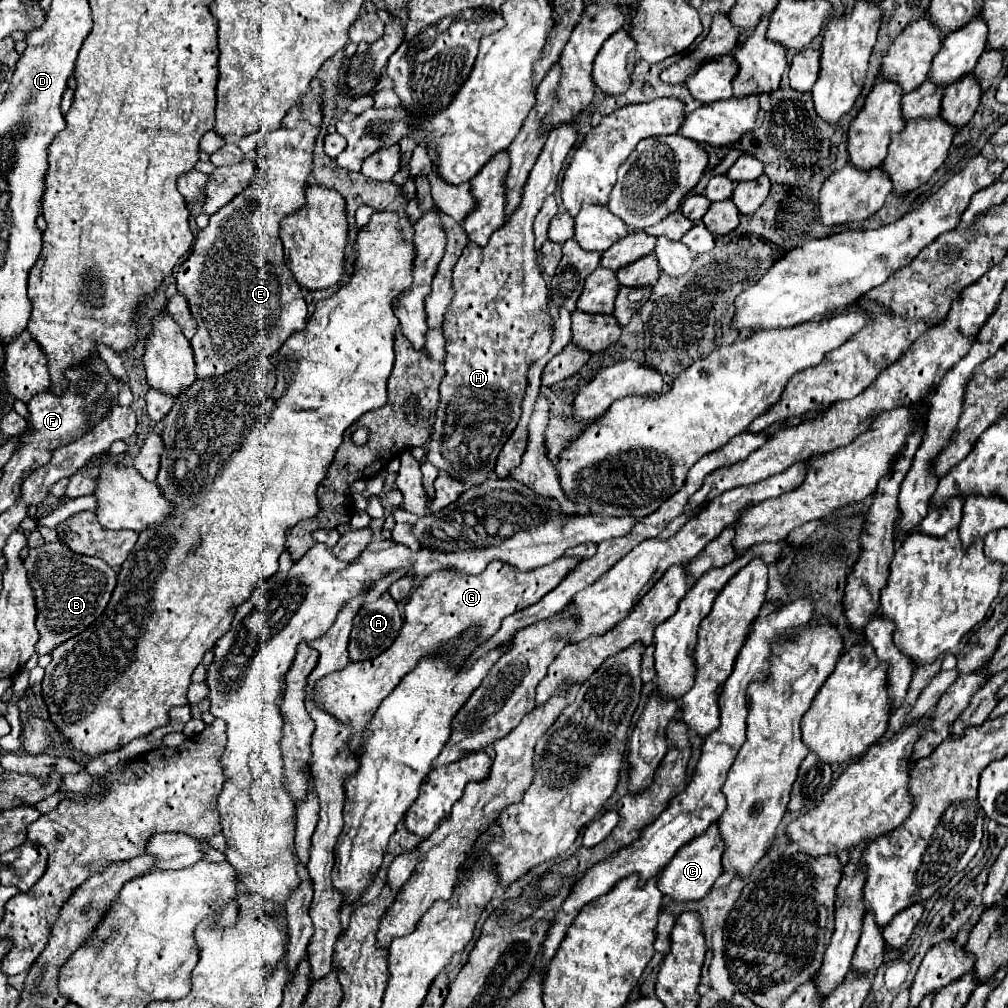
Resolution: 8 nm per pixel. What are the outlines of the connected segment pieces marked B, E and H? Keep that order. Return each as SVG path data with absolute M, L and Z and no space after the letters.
M61 541L45 543L39 549L31 549L23 565L27 569L29 585L35 593L37 605L35 619L39 631L39 641L35 645L37 655L51 653L57 645L65 643L67 639L87 629L105 611L117 583L115 571L103 559L73 553Z
M313 79L311 81L311 89L299 99L299 103L295 107L289 109L289 113L285 115L285 119L281 121L281 127L277 131L271 131L265 135L265 149L261 149L261 163L259 163L259 169L263 171L263 175L257 175L253 179L253 183L243 189L237 197L233 197L225 207L219 209L217 215L213 215L209 219L209 227L205 227L199 235L197 235L197 241L193 245L193 251L189 255L189 259L179 267L177 271L177 289L181 295L187 297L187 303L189 303L189 309L191 309L191 315L195 317L199 329L195 333L195 337L191 339L191 345L193 345L193 353L195 353L195 363L197 363L197 377L215 377L215 375L221 375L221 373L227 373L229 369L245 363L247 359L255 357L257 353L265 353L265 355L271 355L275 353L291 333L297 333L301 329L305 329L305 323L307 323L307 305L305 305L305 299L303 299L303 293L301 293L301 287L297 285L297 281L287 281L283 279L283 243L279 239L279 223L281 219L285 219L285 215L291 215L295 213L297 209L301 209L301 205L305 203L305 183L307 183L307 175L311 173L311 165L313 165L313 145L315 145L315 137L319 133L319 125L321 125L321 95L323 95L323 89L321 89L321 81L319 79Z
M561 125L549 133L543 151L537 157L535 167L529 173L523 201L519 209L509 217L507 225L497 229L485 247L469 241L453 267L453 301L443 319L445 335L445 377L441 381L439 407L435 413L435 423L431 431L431 441L427 445L427 461L433 463L441 473L465 483L481 485L495 469L497 455L503 449L505 441L513 433L521 417L521 399L527 389L527 369L529 365L543 357L551 345L551 317L547 311L549 289L539 269L535 255L535 235L533 221L539 213L545 197L549 197L557 187L557 175L563 167L563 161L577 139L577 129L573 125Z

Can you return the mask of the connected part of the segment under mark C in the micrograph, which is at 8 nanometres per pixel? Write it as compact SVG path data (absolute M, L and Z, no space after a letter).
M713 821L713 825L709 825L707 831L703 831L699 837L695 837L693 841L683 845L675 853L675 857L665 865L665 869L663 869L663 873L659 875L659 881L657 881L659 891L665 897L675 899L675 901L703 899L709 893L709 889L713 887L715 879L723 873L723 867L721 867L723 847L725 847L725 843L723 843L723 837L719 833L717 821Z

